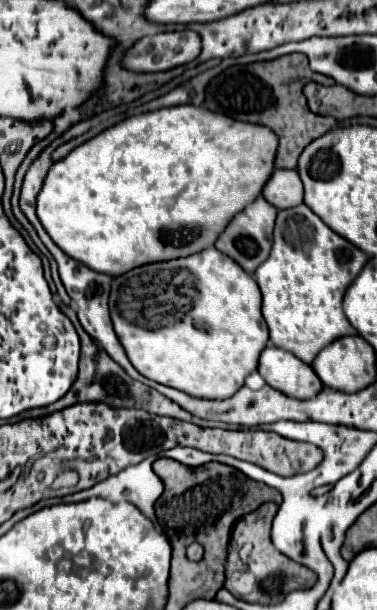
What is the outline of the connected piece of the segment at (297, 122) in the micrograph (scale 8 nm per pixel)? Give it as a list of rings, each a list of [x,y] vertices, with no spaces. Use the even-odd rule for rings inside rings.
[[[289,54],[269,62],[255,62],[247,66],[231,66],[207,86],[205,106],[213,112],[231,116],[235,120],[269,126],[279,136],[279,152],[277,152],[279,168],[293,170],[305,144],[313,142],[313,138],[319,138],[323,136],[323,132],[337,126],[337,120],[333,116],[313,114],[305,104],[303,86],[311,82],[313,76],[319,74],[315,74],[309,68],[307,58],[303,54]],[[307,116],[309,126],[305,126]]]

